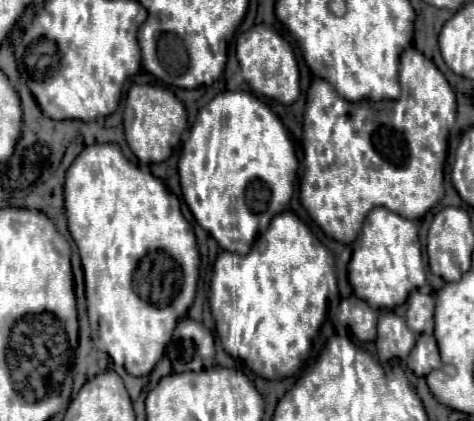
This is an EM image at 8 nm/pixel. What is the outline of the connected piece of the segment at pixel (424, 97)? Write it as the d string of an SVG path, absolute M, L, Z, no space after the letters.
M414 46L406 48L400 56L400 88L402 94L398 100L360 100L360 102L348 102L342 96L336 94L336 90L322 78L314 78L310 88L308 88L308 96L306 96L306 112L304 112L304 173L300 179L300 202L302 206L308 210L310 218L334 240L344 242L344 244L352 244L356 240L356 234L362 228L364 216L376 208L376 206L386 206L388 210L394 210L396 214L402 214L408 220L418 220L422 218L430 208L434 208L442 198L444 198L444 160L446 160L446 138L448 138L448 130L454 126L456 118L456 96L450 88L450 84L446 82L444 74L436 68L436 64L426 58L422 52L418 52Z

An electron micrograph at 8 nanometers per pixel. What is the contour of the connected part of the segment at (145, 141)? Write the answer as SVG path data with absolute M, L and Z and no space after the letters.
M130 86L126 94L124 108L124 132L130 150L144 164L162 162L170 158L170 152L180 144L180 136L186 130L186 110L184 104L168 90L160 86Z

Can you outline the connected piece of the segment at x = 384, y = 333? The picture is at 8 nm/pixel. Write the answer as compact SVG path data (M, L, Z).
M384 312L378 320L376 350L380 362L390 358L406 358L416 342L416 334L408 330L406 320L394 312Z

